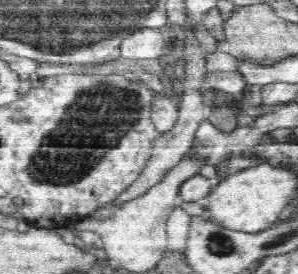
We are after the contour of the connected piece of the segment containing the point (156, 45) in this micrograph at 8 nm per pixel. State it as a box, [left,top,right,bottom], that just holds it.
[120,28,169,60]

